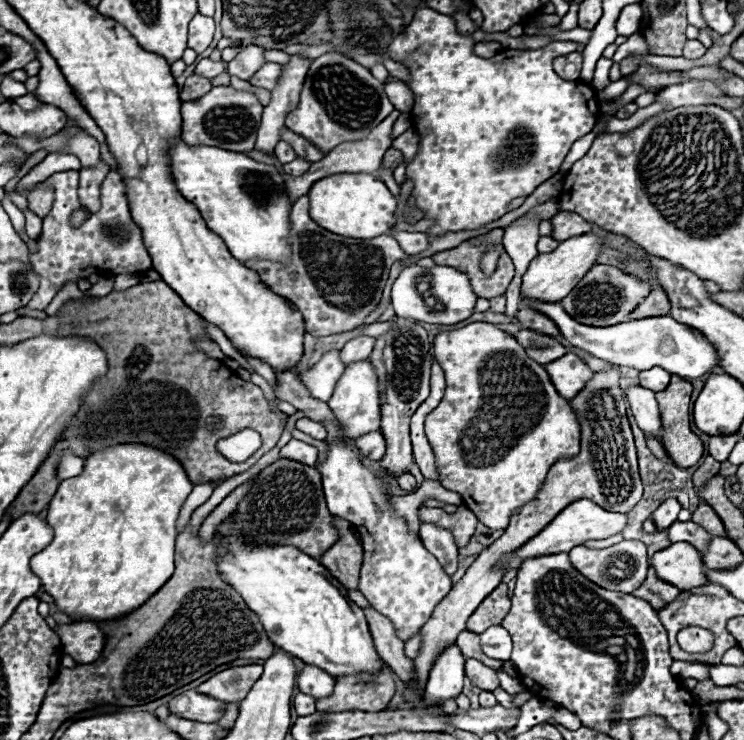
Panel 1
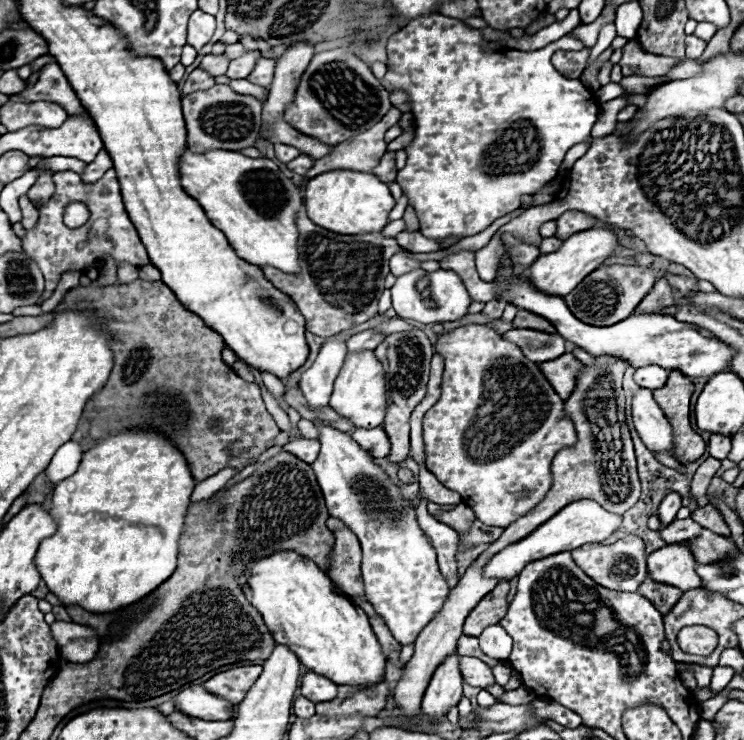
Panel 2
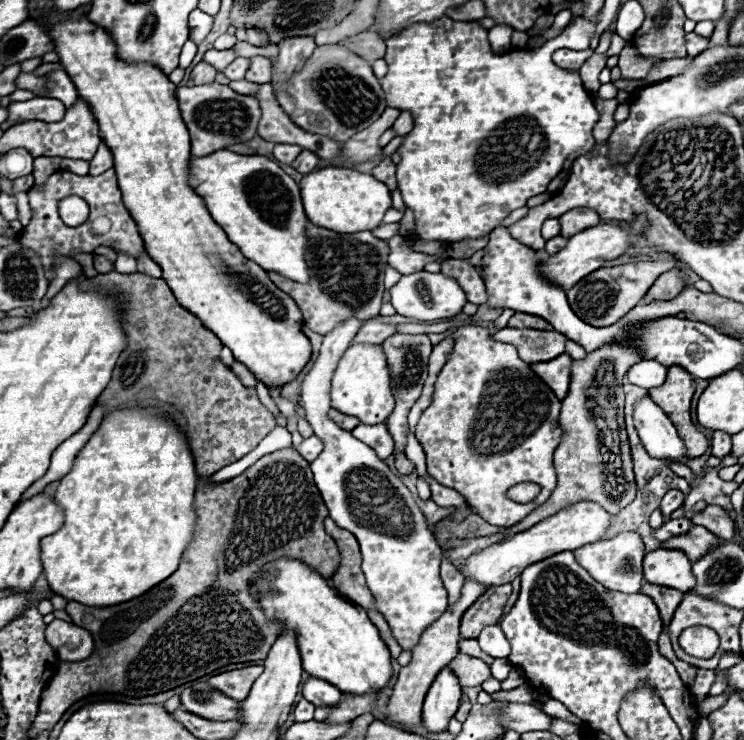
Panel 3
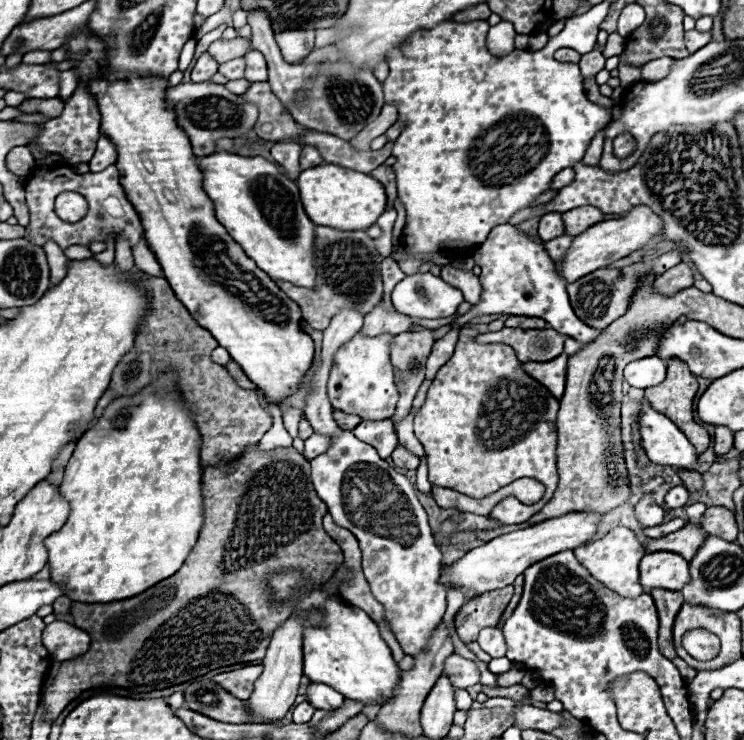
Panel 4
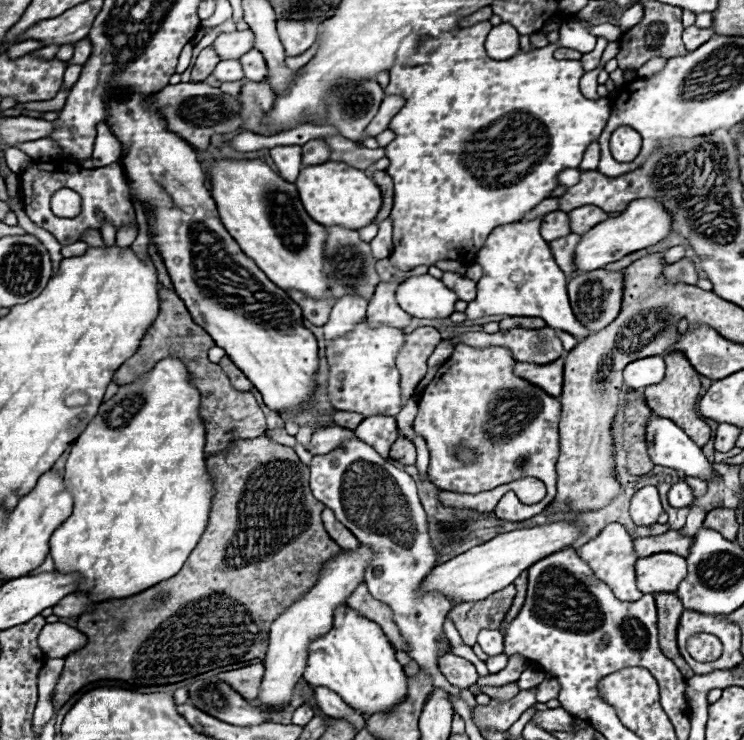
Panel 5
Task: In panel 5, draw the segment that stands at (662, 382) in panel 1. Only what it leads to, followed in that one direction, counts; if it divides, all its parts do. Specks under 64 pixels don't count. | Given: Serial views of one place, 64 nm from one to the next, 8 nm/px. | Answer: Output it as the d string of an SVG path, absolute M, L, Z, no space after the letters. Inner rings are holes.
M648 356L630 362L624 368L624 384L634 390L642 390L650 384L656 384L664 378L664 360L662 356Z

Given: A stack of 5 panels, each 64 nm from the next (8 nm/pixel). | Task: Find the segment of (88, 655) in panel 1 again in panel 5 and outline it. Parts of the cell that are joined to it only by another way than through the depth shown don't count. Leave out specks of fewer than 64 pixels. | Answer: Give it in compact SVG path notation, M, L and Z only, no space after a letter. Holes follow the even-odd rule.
M64 622L46 624L38 636L38 648L46 658L66 658L72 650L80 650L86 644L86 636Z

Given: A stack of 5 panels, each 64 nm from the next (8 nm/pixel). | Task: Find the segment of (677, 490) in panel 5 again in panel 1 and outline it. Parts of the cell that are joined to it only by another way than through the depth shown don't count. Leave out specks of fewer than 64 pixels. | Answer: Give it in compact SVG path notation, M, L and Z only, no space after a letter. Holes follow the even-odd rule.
M676 498L664 500L664 502L660 504L660 508L652 514L652 520L654 520L656 528L658 528L658 530L664 530L664 528L672 526L680 510L682 510L682 506L680 506L680 502L678 502Z

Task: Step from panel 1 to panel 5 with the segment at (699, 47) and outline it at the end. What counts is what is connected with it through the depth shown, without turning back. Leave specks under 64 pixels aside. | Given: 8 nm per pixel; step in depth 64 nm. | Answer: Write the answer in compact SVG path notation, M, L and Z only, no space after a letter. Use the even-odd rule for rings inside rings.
M688 26L688 28L684 28L682 40L684 40L684 44L686 44L688 50L696 50L700 44L704 44L706 40L710 40L712 36L714 36L714 30L712 30L712 28Z

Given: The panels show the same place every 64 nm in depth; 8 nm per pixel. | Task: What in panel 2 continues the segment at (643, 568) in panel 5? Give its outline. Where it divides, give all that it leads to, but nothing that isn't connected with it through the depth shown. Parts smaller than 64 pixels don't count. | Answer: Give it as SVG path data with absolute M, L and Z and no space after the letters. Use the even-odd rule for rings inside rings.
M670 544L648 558L648 576L652 580L660 580L662 584L676 584L682 592L688 588L700 588L700 578L696 574L696 560L692 552L682 544Z

